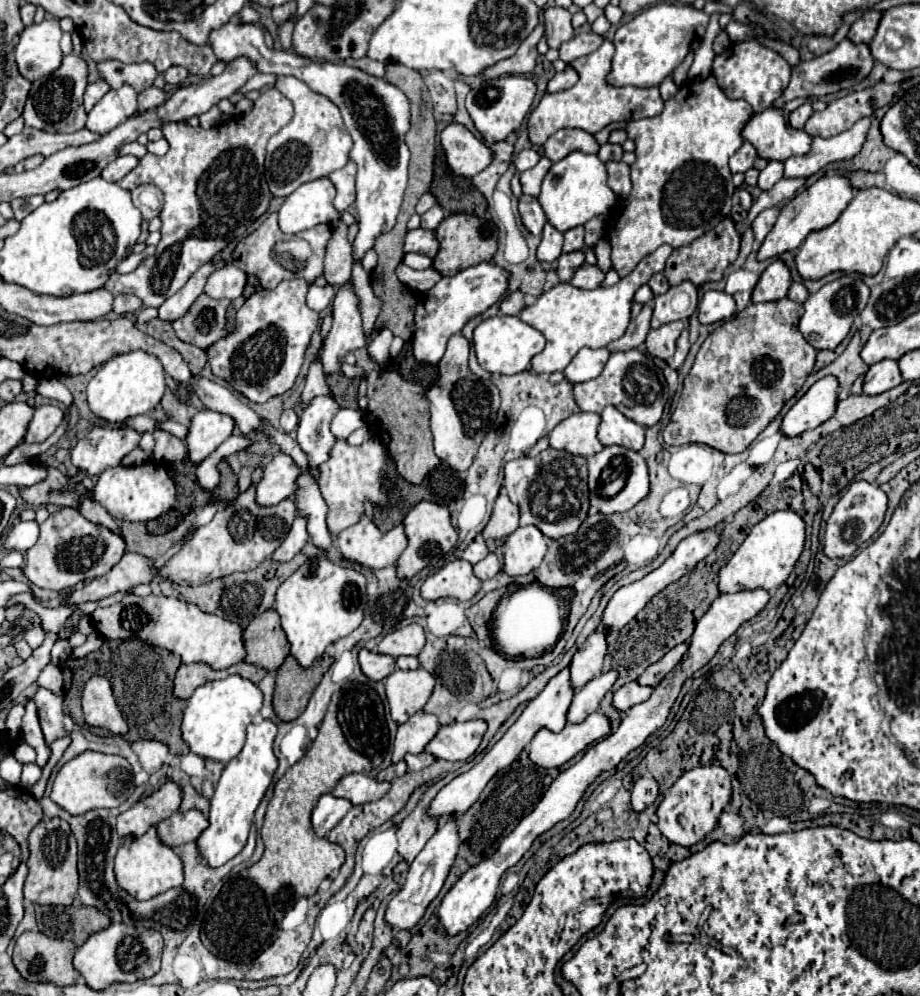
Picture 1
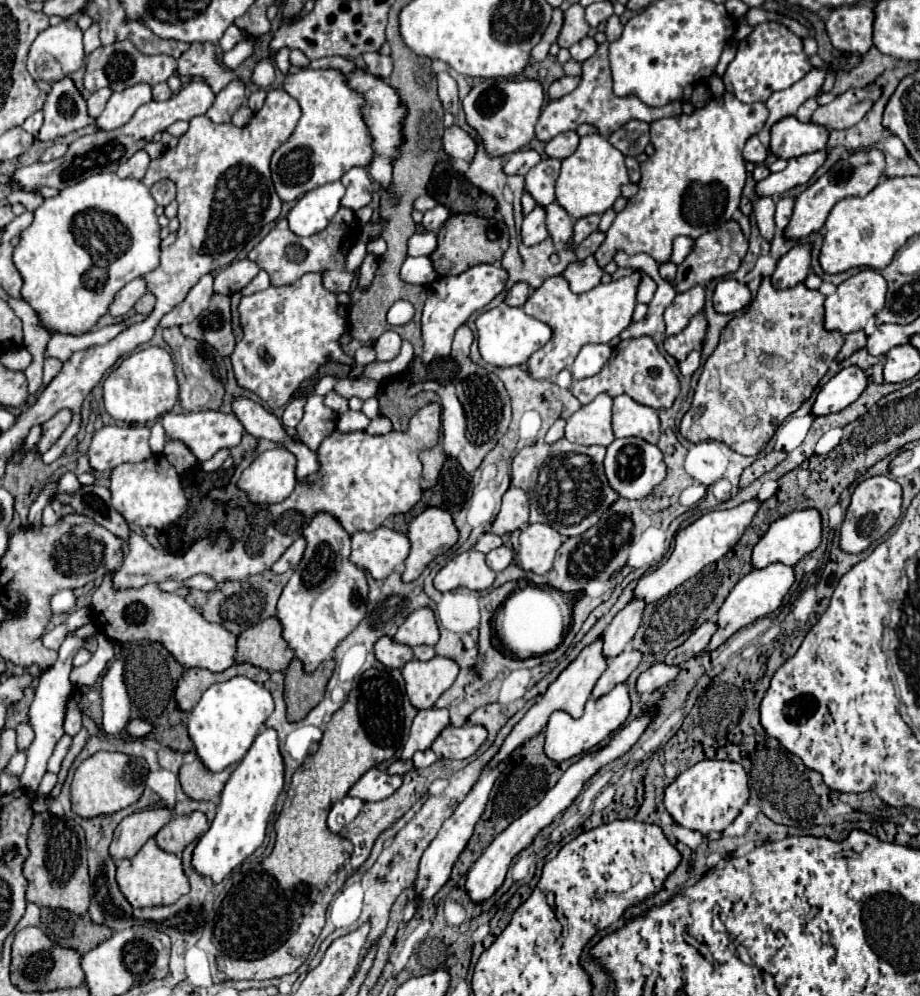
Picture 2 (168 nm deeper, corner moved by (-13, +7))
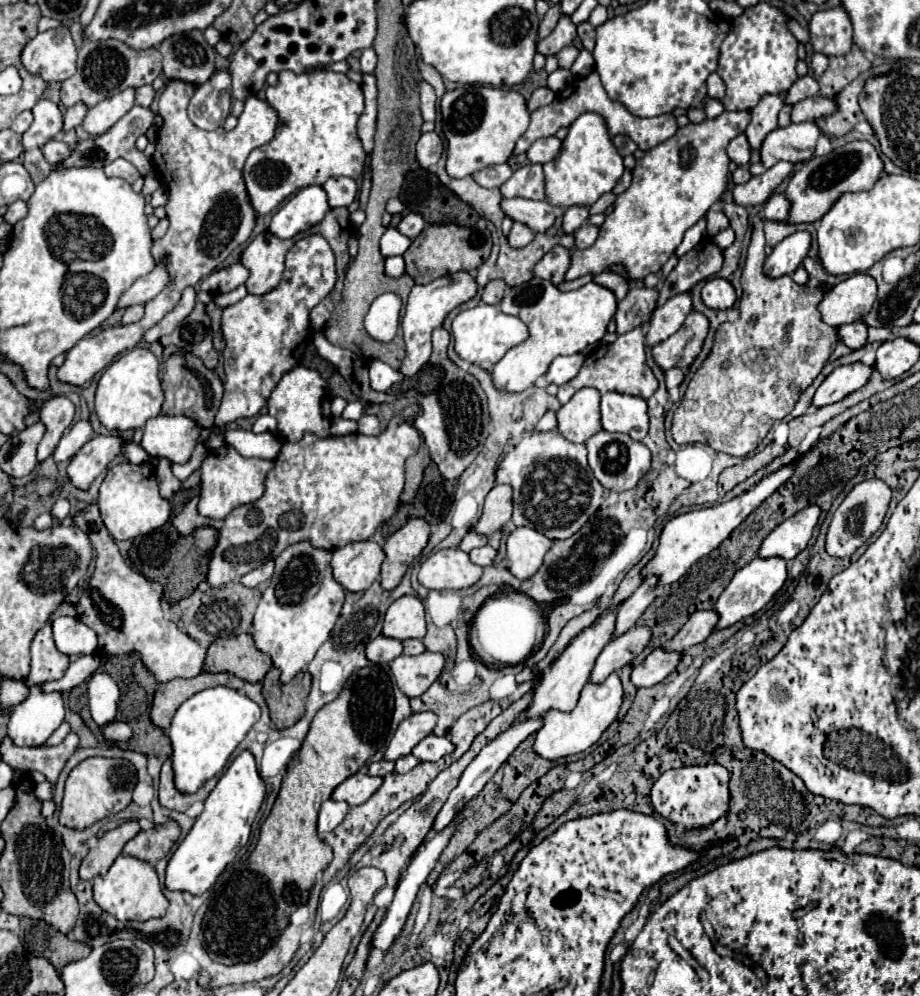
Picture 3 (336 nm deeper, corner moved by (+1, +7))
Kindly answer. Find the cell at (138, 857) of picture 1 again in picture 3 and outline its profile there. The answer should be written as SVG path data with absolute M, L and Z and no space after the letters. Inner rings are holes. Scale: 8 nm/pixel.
M120 855L106 875L92 879L94 899L106 911L120 921L146 921L150 917L162 917L168 907L168 899L162 893L158 873L148 861L132 855Z

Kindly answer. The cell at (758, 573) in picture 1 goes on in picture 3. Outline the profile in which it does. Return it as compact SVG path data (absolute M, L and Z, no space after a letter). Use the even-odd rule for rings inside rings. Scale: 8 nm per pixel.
M810 505L808 509L802 509L800 513L788 517L782 521L776 529L770 531L770 535L762 541L758 549L758 557L782 557L782 559L794 559L802 549L806 549L814 525L818 523L820 509L816 505Z

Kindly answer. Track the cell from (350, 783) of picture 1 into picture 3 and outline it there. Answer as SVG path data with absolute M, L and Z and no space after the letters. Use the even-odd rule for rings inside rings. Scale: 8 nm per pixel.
M354 773L334 789L332 799L346 801L350 807L356 807L368 801L374 795L374 791L378 791L380 785L382 785L382 777L372 777L368 773Z

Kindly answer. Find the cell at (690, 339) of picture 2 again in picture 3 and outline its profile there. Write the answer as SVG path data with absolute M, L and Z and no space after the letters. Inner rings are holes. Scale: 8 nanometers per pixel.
M690 311L684 325L674 335L652 347L652 357L664 371L670 367L688 369L694 357L700 353L706 335L708 319L698 311Z

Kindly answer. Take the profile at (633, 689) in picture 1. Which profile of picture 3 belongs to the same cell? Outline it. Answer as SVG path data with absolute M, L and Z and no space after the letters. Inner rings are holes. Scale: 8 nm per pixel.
M654 649L636 669L632 671L632 683L636 687L652 687L664 681L678 665L678 653L666 653L664 649Z

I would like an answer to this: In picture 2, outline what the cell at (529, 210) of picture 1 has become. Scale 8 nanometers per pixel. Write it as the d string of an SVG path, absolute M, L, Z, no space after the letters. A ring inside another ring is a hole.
M536 205L534 211L524 217L522 229L520 229L520 237L522 237L524 245L538 245L540 241L544 241L548 237L544 217L546 217L546 213L544 213L544 207L540 207L540 205Z

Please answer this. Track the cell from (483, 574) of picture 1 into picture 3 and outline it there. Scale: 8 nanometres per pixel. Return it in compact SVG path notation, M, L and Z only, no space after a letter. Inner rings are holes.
M484 545L480 549L472 549L470 551L470 559L480 565L480 567L488 567L494 563L494 557L496 557L496 549L492 549L490 545Z

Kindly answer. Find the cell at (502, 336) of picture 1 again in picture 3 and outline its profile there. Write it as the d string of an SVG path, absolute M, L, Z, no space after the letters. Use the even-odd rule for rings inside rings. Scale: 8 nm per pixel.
M480 303L474 309L460 311L452 323L452 337L454 337L454 349L462 359L476 363L484 369L490 369L506 355L506 351L528 339L528 327L518 317L502 313L500 307L486 304L488 303Z

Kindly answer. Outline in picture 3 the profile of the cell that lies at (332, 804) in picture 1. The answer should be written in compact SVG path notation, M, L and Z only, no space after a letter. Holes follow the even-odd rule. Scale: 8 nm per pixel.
M334 799L324 801L320 807L320 815L318 815L318 835L324 837L332 829L336 829L344 821L348 811L350 807L344 801L334 801Z

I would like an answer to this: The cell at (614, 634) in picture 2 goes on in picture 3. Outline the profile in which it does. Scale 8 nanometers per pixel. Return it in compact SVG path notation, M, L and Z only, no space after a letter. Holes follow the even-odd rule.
M646 577L642 581L642 585L620 605L620 609L616 613L614 637L624 635L628 629L634 627L640 613L644 613L644 609L652 603L652 597L656 597L654 591L656 591L656 577Z

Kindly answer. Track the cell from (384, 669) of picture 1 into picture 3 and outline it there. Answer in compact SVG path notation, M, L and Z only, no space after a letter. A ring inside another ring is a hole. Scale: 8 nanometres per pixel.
M378 635L374 641L366 645L366 657L372 663L390 663L398 655L402 655L402 643L398 639Z

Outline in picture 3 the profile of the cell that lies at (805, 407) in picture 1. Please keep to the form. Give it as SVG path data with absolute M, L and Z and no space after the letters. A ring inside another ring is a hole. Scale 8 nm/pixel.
M852 363L852 365L836 367L822 381L822 385L816 389L812 405L814 407L826 407L826 405L832 405L832 403L844 399L846 395L850 395L856 389L860 389L870 379L872 371L874 371L872 367L866 367L862 363Z

